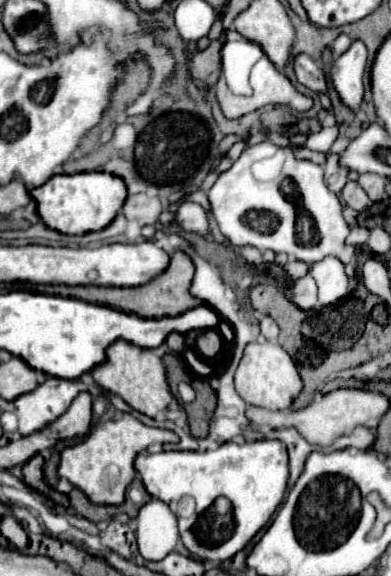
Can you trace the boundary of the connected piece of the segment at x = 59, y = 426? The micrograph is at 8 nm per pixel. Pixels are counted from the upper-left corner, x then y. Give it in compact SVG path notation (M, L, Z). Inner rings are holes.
M81 393L77 395L77 399L73 399L69 411L65 411L65 415L55 419L53 429L59 431L63 439L67 439L67 437L85 435L89 427L91 427L91 395Z

